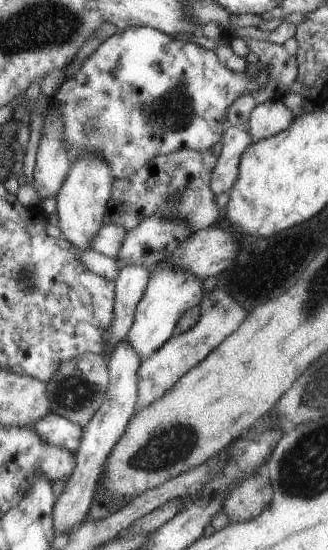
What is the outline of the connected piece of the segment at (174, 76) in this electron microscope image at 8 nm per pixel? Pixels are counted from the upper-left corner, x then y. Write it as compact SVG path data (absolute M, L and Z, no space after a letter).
M130 26L122 31L117 29L98 45L80 69L76 69L68 79L64 78L50 99L62 117L67 157L72 162L76 155L94 151L94 155L105 159L114 179L123 179L134 174L158 153L164 155L182 149L209 150L220 142L225 132L221 121L230 105L248 96L254 99L256 91L268 81L266 67L259 66L257 76L250 76L246 69L236 73L222 67L212 51L194 43L172 39L144 26Z

